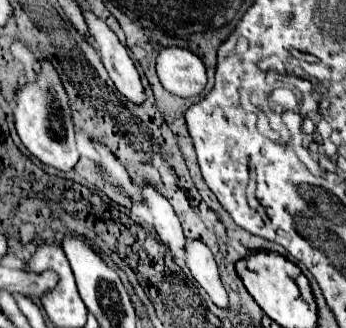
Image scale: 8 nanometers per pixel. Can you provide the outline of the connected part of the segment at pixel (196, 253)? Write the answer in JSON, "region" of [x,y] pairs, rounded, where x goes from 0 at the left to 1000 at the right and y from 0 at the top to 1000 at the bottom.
{"region":[[[564,735],[558,747],[540,747],[535,784],[540,784],[540,814],[546,814],[558,851],[598,887],[604,912],[633,942],[656,948],[662,942],[656,887],[633,851],[633,826],[627,826],[627,808],[616,796],[610,765],[592,747],[581,747],[575,735]]]}

